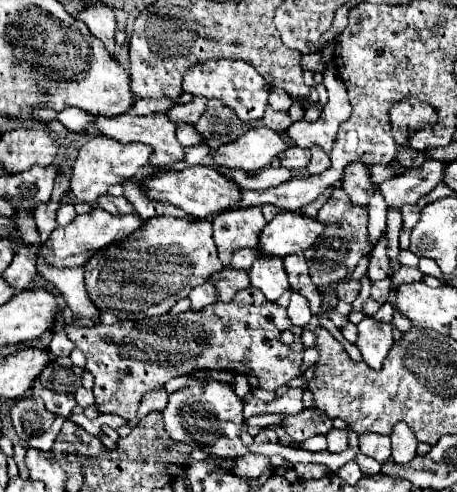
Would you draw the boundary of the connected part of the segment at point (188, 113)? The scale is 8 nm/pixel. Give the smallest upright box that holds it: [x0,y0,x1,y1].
[167,97,207,125]

